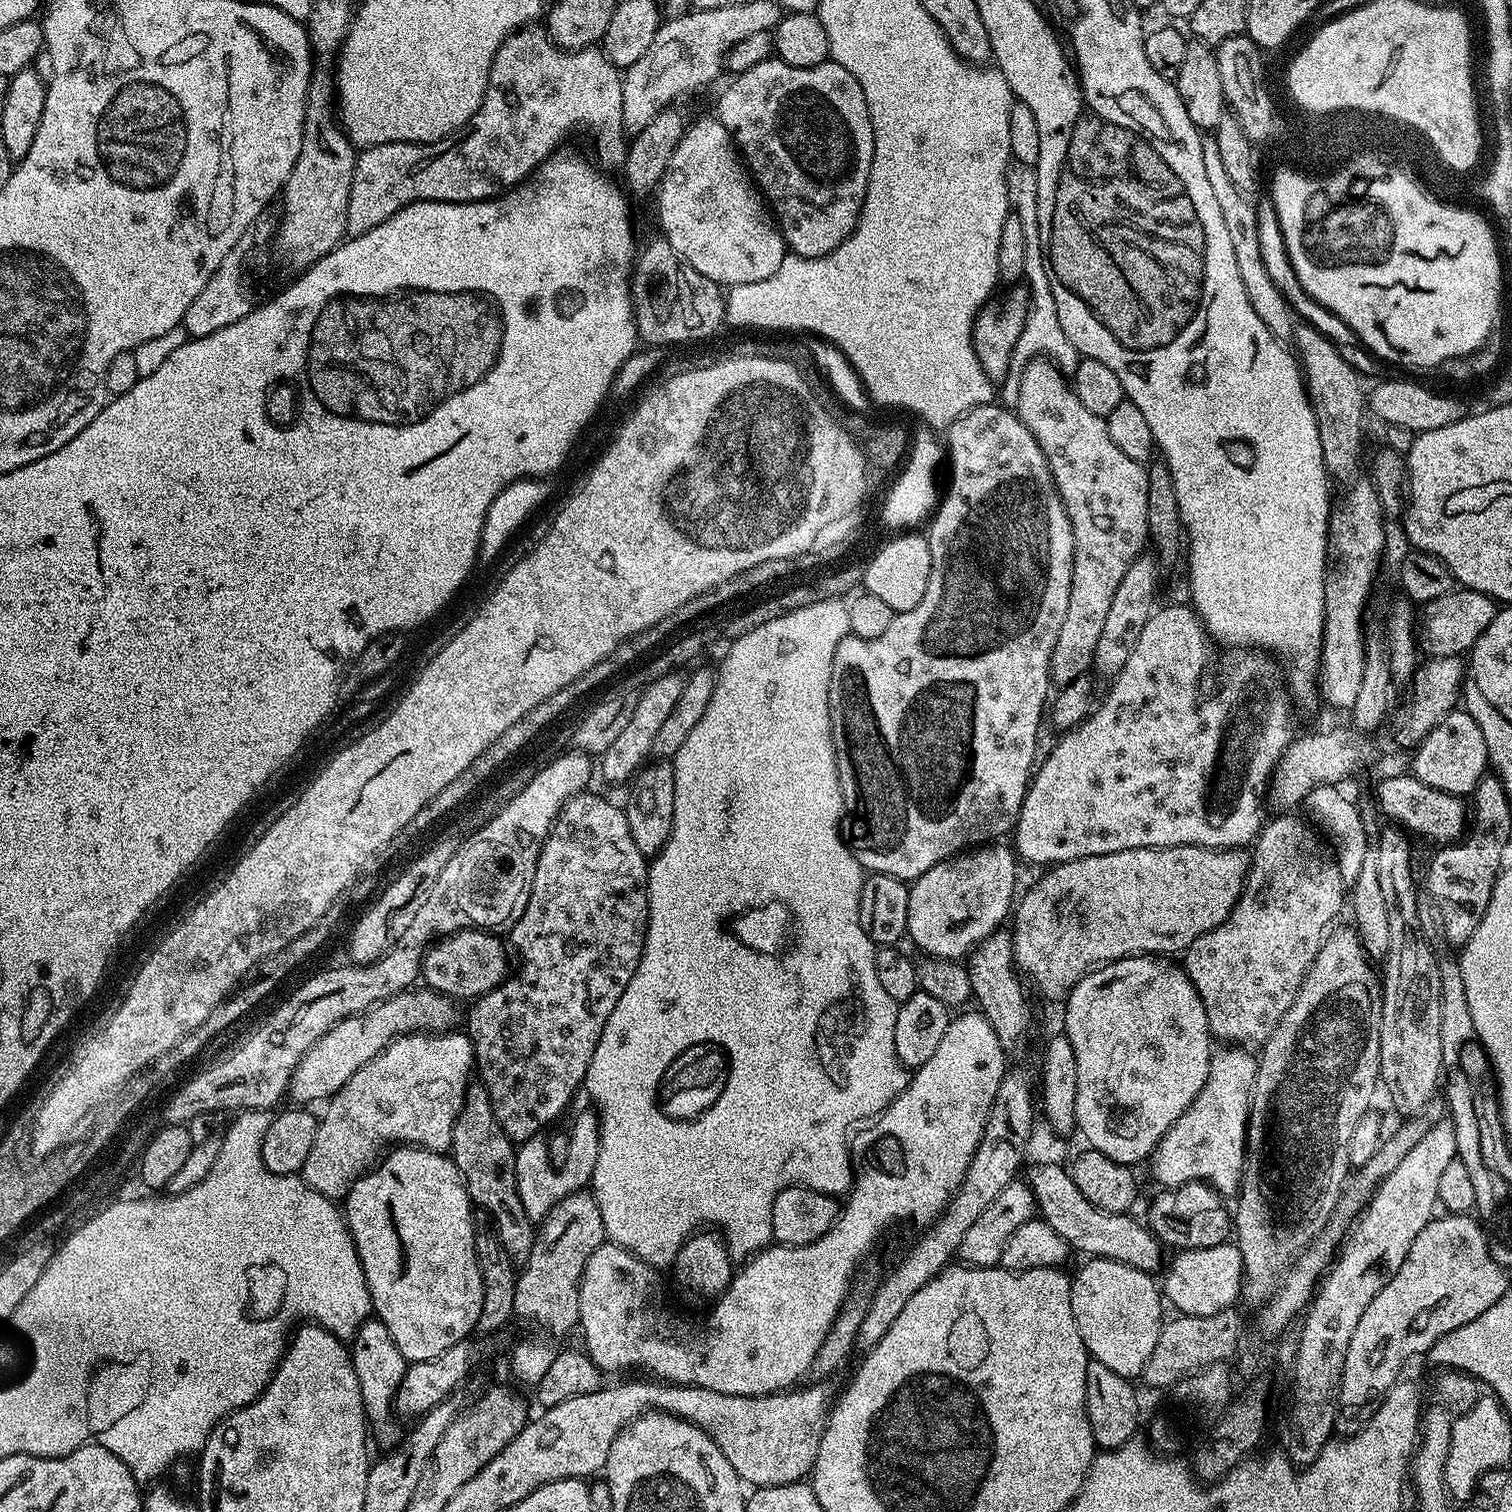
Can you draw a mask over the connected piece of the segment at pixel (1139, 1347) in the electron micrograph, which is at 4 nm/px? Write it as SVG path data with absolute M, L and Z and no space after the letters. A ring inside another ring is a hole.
M1092 1258L1088 1265L1077 1276L1071 1277L1072 1293L1070 1306L1074 1306L1074 1322L1078 1322L1078 1334L1082 1334L1082 1342L1086 1346L1091 1359L1102 1362L1102 1366L1110 1366L1114 1374L1136 1378L1141 1375L1150 1362L1150 1354L1154 1354L1154 1346L1158 1346L1158 1334L1162 1327L1160 1320L1160 1304L1162 1292L1151 1275L1134 1266L1126 1266L1117 1260L1101 1260Z

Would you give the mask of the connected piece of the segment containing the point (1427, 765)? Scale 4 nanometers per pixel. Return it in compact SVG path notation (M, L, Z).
M1454 710L1415 749L1411 771L1422 782L1458 797L1471 795L1478 781L1487 773L1488 754L1482 742L1478 722L1469 720L1467 712Z

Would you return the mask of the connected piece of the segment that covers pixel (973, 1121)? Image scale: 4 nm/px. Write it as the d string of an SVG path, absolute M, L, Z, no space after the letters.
M961 1011L961 1016L953 1015L946 1026L946 1034L938 1041L934 1054L924 1065L911 1073L906 1087L892 1100L889 1108L884 1109L879 1116L871 1121L869 1128L864 1128L860 1133L855 1133L850 1144L850 1155L854 1161L854 1187L848 1196L848 1201L843 1201L836 1220L830 1226L822 1238L818 1238L809 1244L777 1244L760 1249L755 1256L747 1261L748 1264L728 1284L728 1289L715 1301L716 1308L708 1312L701 1320L668 1320L668 1304L664 1301L664 1284L653 1265L647 1264L642 1258L638 1258L633 1252L628 1252L620 1245L606 1242L590 1254L586 1262L586 1270L582 1274L580 1283L580 1322L579 1331L584 1331L583 1351L587 1352L590 1359L595 1362L601 1373L620 1372L623 1368L641 1368L641 1373L651 1374L657 1381L669 1384L693 1384L694 1386L706 1386L706 1390L718 1390L722 1394L734 1394L735 1396L766 1396L773 1392L791 1389L799 1385L805 1375L811 1373L812 1363L816 1360L818 1350L830 1330L830 1326L840 1313L840 1306L844 1303L852 1287L854 1273L861 1267L864 1255L876 1244L876 1239L883 1234L884 1228L892 1224L892 1220L913 1220L919 1226L927 1226L943 1212L948 1204L948 1199L958 1190L962 1178L966 1174L970 1162L974 1158L974 1152L978 1150L978 1144L982 1142L982 1134L986 1130L986 1118L990 1118L990 1106L994 1106L994 1094L998 1094L998 1086L1002 1082L1006 1071L1006 1053L1000 1044L998 1034L994 1032L994 1026L984 1017L983 1012Z

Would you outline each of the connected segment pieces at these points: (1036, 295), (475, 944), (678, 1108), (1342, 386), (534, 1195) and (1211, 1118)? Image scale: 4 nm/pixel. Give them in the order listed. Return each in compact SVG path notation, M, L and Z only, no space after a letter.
M1028 166L1017 180L1014 180L1014 211L1022 222L1022 231L1026 234L1026 258L1024 259L1023 279L1028 280L1026 291L1030 297L1028 302L1028 313L1022 326L1022 334L1012 351L1012 360L1008 363L1008 376L1002 382L998 396L1003 407L1015 409L1018 402L1018 390L1020 379L1024 373L1024 367L1030 361L1043 358L1051 360L1061 372L1072 374L1076 365L1082 357L1076 348L1066 338L1066 330L1062 330L1062 322L1058 322L1058 302L1054 302L1054 294L1050 290L1050 278L1048 277L1048 266L1044 258L1044 250L1040 246L1040 235L1038 234L1038 182L1036 181L1035 167Z
M469 930L467 932L455 932L453 936L445 936L435 941L424 953L423 983L433 991L453 998L461 998L460 996L479 998L490 990L494 990L498 985L504 983L510 972L510 969L508 969L509 949L506 944L506 949L504 949L503 942L496 936L499 935L488 930Z
M709 1038L706 1041L694 1042L670 1066L662 1073L658 1081L660 1086L660 1106L668 1112L670 1120L701 1120L708 1117L710 1110L716 1108L716 1098L728 1092L729 1081L731 1080L731 1049L718 1040Z
M1297 323L1295 344L1308 397L1316 411L1324 468L1335 483L1337 480L1343 486L1351 485L1361 475L1360 443L1364 440L1364 412L1366 416L1366 388L1364 392L1360 385L1362 377L1350 362L1346 362L1346 358L1342 358L1342 354L1338 354L1334 342L1326 339L1314 326Z
M595 1111L580 1112L568 1132L566 1162L558 1167L552 1163L547 1139L543 1135L532 1136L516 1148L514 1178L518 1186L518 1198L532 1221L539 1222L550 1214L550 1210L571 1192L581 1191L590 1180L590 1156L600 1152L600 1116Z
M1224 1046L1224 1048L1215 1053L1212 1058L1212 1065L1208 1071L1208 1077L1206 1082L1202 1086L1202 1090L1198 1094L1198 1098L1194 1098L1194 1102L1190 1102L1190 1106L1182 1115L1176 1119L1174 1126L1170 1126L1170 1130L1166 1130L1166 1134L1158 1142L1158 1146L1152 1151L1150 1157L1150 1165L1152 1164L1152 1176L1154 1179L1160 1183L1160 1186L1163 1186L1168 1190L1175 1190L1186 1184L1194 1184L1197 1182L1203 1182L1205 1184L1212 1185L1217 1192L1221 1194L1227 1194L1227 1192L1232 1192L1231 1194L1239 1193L1240 1190L1240 1179L1244 1176L1244 1161L1246 1159L1246 1145L1248 1142L1248 1109L1252 1103L1252 1087L1256 1081L1256 1065L1258 1063L1257 1057L1252 1056L1247 1047L1244 1046Z

